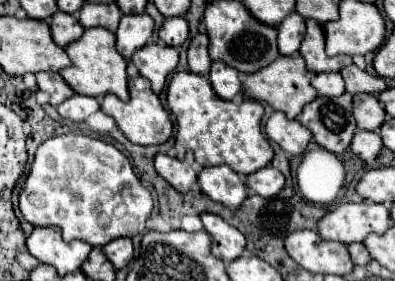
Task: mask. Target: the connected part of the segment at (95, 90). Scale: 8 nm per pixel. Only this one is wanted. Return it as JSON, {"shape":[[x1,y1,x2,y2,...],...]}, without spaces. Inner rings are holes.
{"shape":[[88,28,76,42,68,44,64,48,64,52,72,60,72,66,60,70,60,76,66,80,66,84,76,94,94,96,94,98,104,96,104,94,116,94,118,98,122,98,122,102,128,102,130,96,128,96,128,86,126,86,126,82,128,82,126,62,116,50,112,32,108,32,104,28]]}

